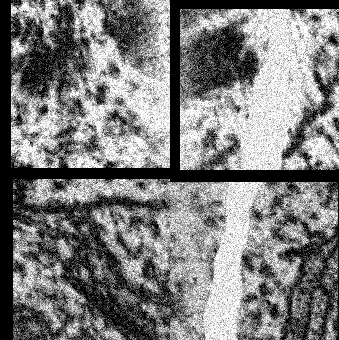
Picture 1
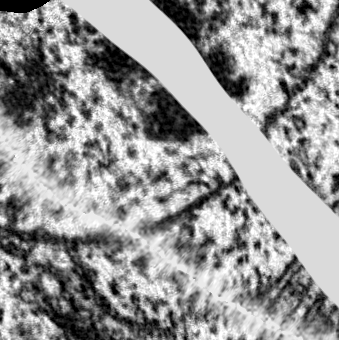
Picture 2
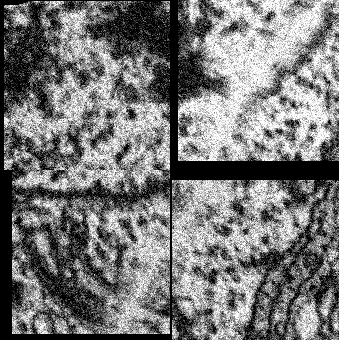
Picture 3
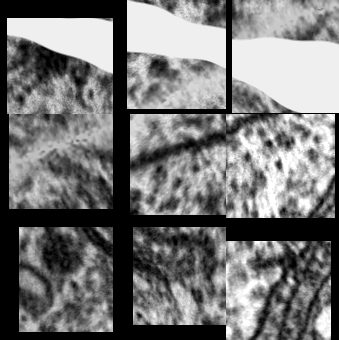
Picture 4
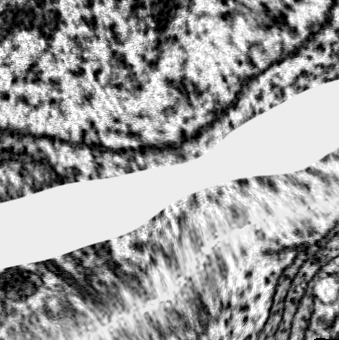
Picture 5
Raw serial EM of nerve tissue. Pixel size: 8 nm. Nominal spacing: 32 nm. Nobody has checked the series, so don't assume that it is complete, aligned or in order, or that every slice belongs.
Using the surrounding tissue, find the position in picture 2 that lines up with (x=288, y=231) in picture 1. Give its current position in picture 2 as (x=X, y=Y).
(x=242, y=272)

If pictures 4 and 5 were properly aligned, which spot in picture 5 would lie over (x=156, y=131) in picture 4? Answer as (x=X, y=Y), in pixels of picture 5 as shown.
(x=93, y=129)

